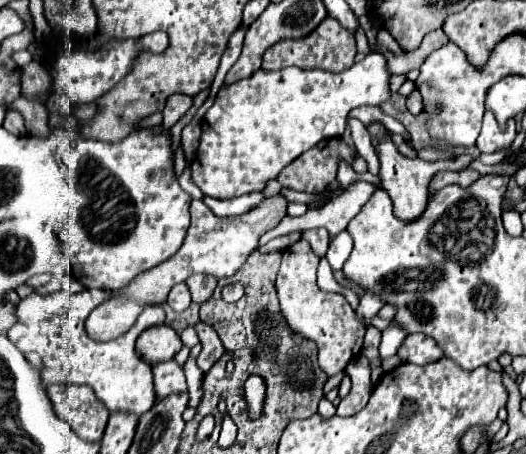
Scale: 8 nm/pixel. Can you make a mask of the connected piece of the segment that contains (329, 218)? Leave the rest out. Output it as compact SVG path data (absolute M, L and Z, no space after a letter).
M357 180L351 186L343 188L339 196L335 196L331 202L327 202L323 208L319 210L309 210L299 218L291 218L285 216L271 232L264 234L259 240L259 246L265 245L277 236L295 232L295 230L307 230L307 228L315 228L315 226L323 226L329 232L329 240L333 240L339 232L343 232L349 224L349 220L353 216L359 214L359 208L363 208L363 204L369 200L369 196L375 192L375 186L365 182L365 180Z

